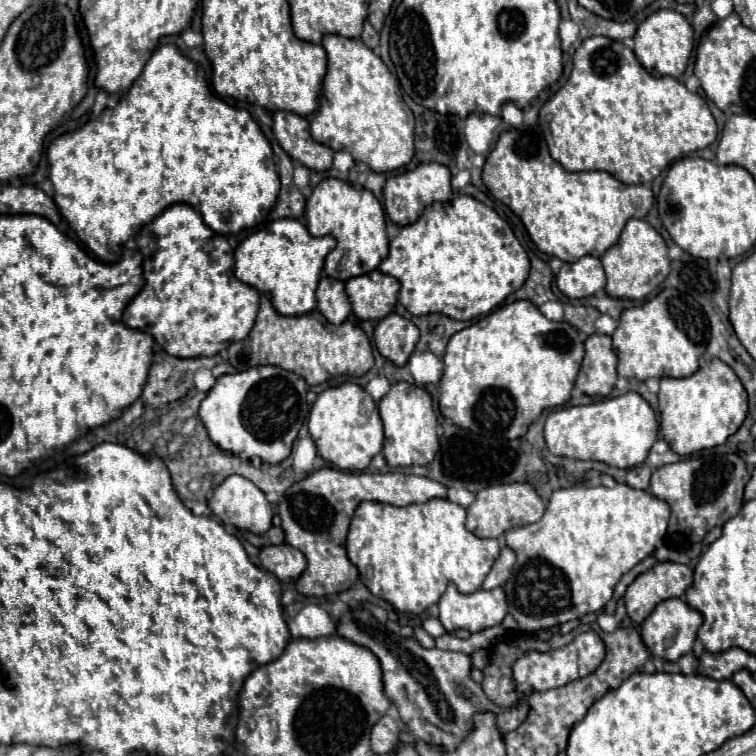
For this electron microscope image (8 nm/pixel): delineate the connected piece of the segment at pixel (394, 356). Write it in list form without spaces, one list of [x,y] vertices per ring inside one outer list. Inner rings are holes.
[[[389,314],[375,328],[375,346],[395,366],[405,366],[419,342],[419,330],[399,314]]]

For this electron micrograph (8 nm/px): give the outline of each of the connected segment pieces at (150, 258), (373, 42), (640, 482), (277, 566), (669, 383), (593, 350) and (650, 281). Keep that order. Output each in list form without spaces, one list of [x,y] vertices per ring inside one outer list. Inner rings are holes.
[[[187,204],[169,206],[153,222],[149,222],[135,240],[139,252],[143,254],[145,286],[123,312],[123,324],[127,324],[127,328],[151,334],[167,354],[179,358],[215,356],[251,332],[259,310],[259,292],[235,278],[233,248],[225,236],[207,228],[195,208]]]
[[[365,22],[365,26],[363,26],[363,34],[361,34],[361,40],[371,48],[371,50],[375,50],[377,46],[379,46],[379,34],[371,28],[371,24],[369,22]]]
[[[637,466],[637,468],[631,468],[627,472],[625,484],[631,486],[631,488],[637,488],[637,490],[647,490],[649,478],[651,478],[651,470],[647,466]]]
[[[289,544],[261,548],[259,560],[261,560],[261,568],[277,576],[281,582],[297,580],[307,568],[307,560],[303,552],[299,552],[297,548],[291,548]]]
[[[715,358],[689,378],[663,378],[659,390],[661,432],[673,452],[691,456],[723,444],[739,430],[747,414],[747,392],[735,372]]]
[[[593,334],[585,340],[585,358],[577,376],[577,388],[591,396],[601,398],[611,394],[617,380],[617,356],[611,348],[611,336]]]
[[[631,218],[625,224],[617,244],[611,246],[603,254],[601,262],[603,262],[605,274],[607,274],[605,292],[611,298],[641,300],[647,294],[651,294],[669,276],[669,270],[671,270],[665,240],[661,238],[661,234],[651,224],[647,224],[645,220],[637,220],[637,218]]]

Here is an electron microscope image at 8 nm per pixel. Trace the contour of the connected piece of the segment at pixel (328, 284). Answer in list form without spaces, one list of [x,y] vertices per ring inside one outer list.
[[[323,276],[317,288],[317,302],[319,312],[335,326],[343,324],[351,316],[351,302],[345,294],[345,284],[341,280]]]

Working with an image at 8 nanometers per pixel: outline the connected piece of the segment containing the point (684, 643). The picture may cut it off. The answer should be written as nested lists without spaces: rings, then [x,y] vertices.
[[[669,598],[657,604],[651,616],[641,624],[641,638],[655,658],[677,662],[681,656],[693,650],[693,642],[697,638],[697,630],[701,624],[703,624],[703,616],[697,610],[693,610],[685,600]]]

